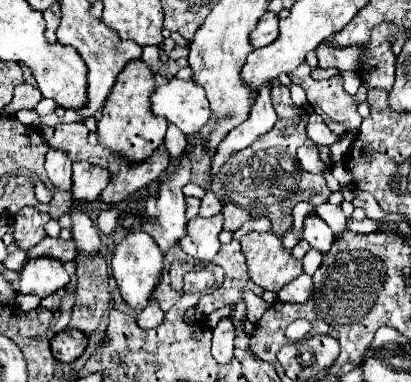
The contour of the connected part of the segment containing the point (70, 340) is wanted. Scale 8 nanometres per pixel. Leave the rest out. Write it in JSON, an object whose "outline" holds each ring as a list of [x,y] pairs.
{"outline":[[[67,328],[59,334],[55,334],[51,340],[53,356],[59,362],[73,362],[75,358],[79,358],[83,354],[85,346],[87,346],[87,334],[83,330],[75,330],[75,328]]]}

